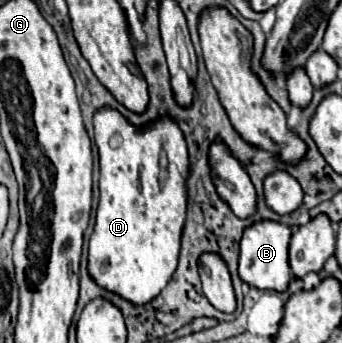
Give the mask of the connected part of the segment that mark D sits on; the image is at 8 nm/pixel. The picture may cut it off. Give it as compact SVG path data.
M103 108L95 112L93 122L101 178L87 272L97 286L119 294L131 304L147 304L165 288L177 268L187 206L187 144L169 118L137 130L117 110Z

